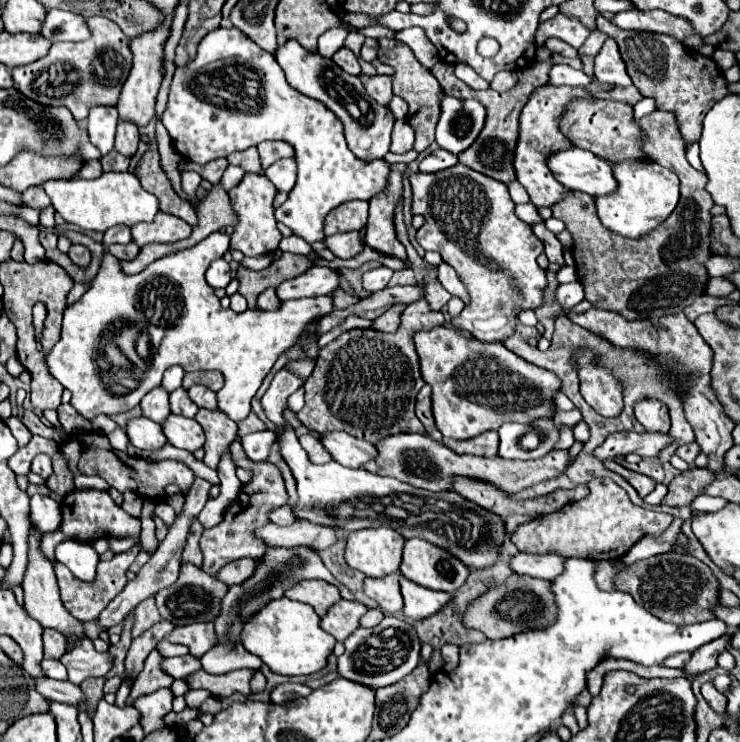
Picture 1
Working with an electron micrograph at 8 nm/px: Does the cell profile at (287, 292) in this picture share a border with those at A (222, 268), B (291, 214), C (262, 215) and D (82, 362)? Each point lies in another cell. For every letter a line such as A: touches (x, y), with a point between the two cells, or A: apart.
A: apart
B: apart
C: apart
D: touches (306, 296)

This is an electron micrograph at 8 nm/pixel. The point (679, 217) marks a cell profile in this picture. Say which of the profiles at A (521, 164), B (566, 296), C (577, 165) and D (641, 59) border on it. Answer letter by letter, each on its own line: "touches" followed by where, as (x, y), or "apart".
A: touches (561, 200)
B: touches (582, 286)
C: touches (584, 192)
D: touches (677, 123)

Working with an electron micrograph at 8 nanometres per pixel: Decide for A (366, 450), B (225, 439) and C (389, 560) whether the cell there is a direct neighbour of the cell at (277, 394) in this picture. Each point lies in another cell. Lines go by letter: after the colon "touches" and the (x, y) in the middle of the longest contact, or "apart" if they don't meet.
A: touches (346, 465)
B: apart
C: touches (379, 527)

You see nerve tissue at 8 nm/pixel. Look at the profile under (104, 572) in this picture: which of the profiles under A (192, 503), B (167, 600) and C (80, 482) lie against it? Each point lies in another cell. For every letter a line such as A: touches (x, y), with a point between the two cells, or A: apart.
A: touches (112, 599)
B: apart
C: apart

